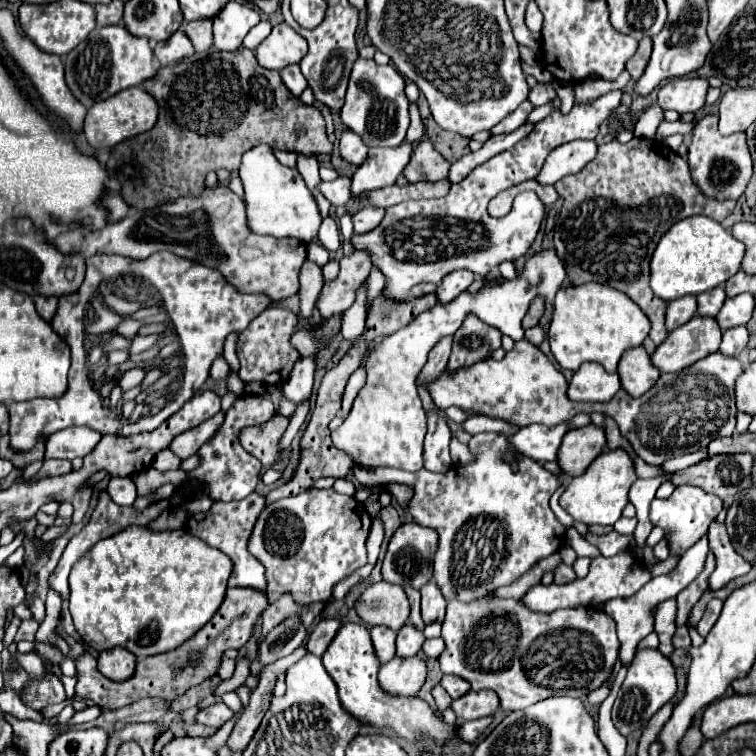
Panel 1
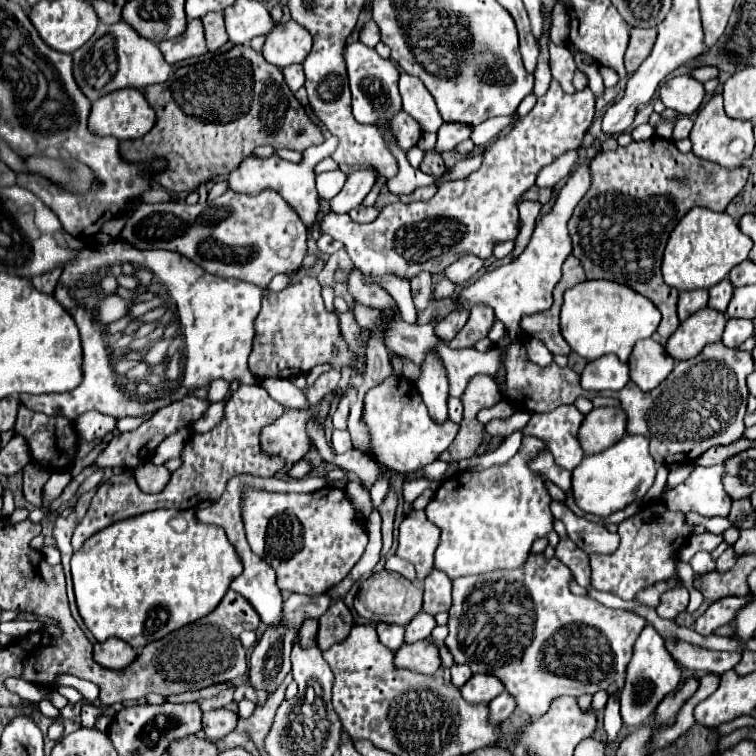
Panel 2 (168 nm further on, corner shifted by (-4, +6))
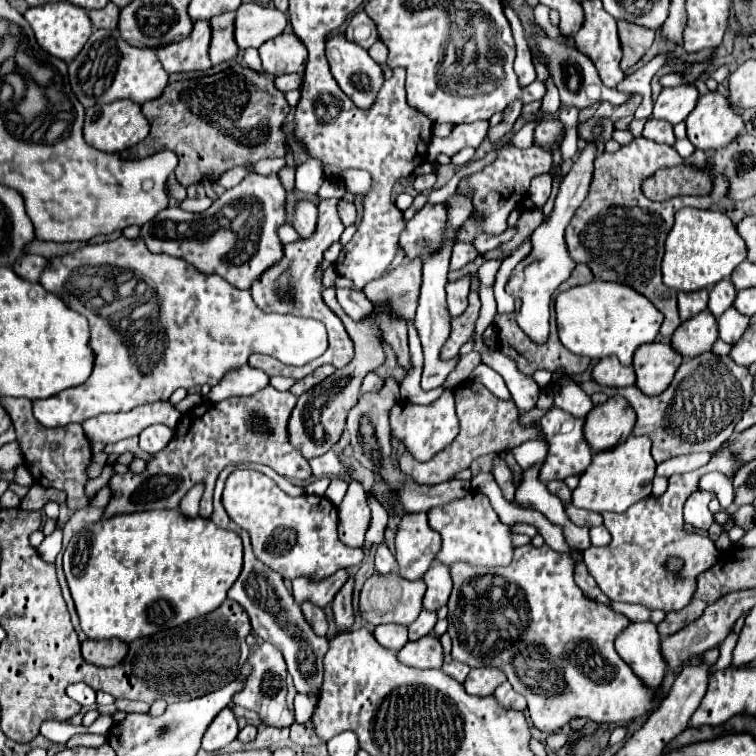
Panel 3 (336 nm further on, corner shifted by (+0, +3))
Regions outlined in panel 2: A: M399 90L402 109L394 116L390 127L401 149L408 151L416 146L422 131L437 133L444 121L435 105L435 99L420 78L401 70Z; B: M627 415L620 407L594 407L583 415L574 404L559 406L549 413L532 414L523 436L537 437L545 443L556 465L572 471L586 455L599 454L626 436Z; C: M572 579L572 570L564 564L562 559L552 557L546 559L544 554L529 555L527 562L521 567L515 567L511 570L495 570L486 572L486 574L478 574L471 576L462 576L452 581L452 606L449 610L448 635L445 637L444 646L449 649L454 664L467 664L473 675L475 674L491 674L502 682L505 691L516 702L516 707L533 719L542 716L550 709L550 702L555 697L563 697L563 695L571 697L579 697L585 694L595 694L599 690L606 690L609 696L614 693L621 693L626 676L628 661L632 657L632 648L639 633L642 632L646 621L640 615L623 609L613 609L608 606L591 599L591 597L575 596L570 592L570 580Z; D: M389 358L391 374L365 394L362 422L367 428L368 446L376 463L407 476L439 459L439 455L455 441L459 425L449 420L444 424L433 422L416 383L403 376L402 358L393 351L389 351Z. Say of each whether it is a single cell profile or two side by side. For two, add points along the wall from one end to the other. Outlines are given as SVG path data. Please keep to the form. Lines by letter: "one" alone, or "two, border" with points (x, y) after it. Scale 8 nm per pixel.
A: two, border (401, 109), (406, 111), (422, 130)
B: two, border (585, 415), (577, 431), (577, 440), (585, 455)
C: one
D: one

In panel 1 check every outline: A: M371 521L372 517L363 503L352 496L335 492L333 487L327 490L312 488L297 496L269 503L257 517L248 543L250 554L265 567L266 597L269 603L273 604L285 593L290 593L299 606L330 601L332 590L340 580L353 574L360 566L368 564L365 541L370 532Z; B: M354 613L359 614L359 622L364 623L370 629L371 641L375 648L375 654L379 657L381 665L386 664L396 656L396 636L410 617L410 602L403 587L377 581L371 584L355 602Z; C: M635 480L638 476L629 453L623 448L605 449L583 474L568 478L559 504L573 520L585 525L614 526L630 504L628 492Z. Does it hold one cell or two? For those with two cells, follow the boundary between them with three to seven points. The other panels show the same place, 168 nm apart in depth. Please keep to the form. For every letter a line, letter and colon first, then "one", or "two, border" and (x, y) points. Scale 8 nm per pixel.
A: one
B: two, border (369, 628), (379, 624), (390, 627), (396, 633)
C: one

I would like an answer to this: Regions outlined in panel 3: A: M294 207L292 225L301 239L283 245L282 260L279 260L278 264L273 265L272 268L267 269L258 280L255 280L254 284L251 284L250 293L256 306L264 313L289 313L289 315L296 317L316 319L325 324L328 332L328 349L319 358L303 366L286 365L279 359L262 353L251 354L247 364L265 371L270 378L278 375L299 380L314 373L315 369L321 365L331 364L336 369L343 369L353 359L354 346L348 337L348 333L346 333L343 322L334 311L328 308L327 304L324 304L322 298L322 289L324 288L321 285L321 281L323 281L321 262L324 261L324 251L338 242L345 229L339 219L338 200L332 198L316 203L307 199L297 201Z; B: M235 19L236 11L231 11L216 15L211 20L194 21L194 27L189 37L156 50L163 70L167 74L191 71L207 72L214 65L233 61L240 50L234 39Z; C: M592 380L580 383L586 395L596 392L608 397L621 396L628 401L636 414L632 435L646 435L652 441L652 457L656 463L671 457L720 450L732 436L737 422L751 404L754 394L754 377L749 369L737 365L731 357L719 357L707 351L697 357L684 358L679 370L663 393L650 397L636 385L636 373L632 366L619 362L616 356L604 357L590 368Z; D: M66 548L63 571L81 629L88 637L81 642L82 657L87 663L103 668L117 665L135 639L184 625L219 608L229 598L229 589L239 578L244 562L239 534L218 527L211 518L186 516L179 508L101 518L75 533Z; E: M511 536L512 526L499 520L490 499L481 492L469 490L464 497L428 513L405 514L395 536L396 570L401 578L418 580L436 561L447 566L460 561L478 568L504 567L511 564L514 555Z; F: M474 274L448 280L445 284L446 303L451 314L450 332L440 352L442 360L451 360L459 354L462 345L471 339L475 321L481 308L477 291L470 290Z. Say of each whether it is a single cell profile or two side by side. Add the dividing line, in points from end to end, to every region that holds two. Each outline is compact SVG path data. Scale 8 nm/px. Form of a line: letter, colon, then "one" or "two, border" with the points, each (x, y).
A: two, border (317, 203), (317, 223), (314, 230), (308, 236), (301, 238)
B: two, border (210, 20), (211, 38), (208, 46), (208, 55), (214, 64)
C: two, border (592, 380), (611, 387), (635, 384)
D: two, border (88, 638), (119, 638), (128, 643)
E: two, border (428, 513), (427, 523), (441, 538), (441, 545), (435, 556), (437, 560)
F: two, border (470, 290), (466, 296), (467, 304), (462, 312), (451, 318)

